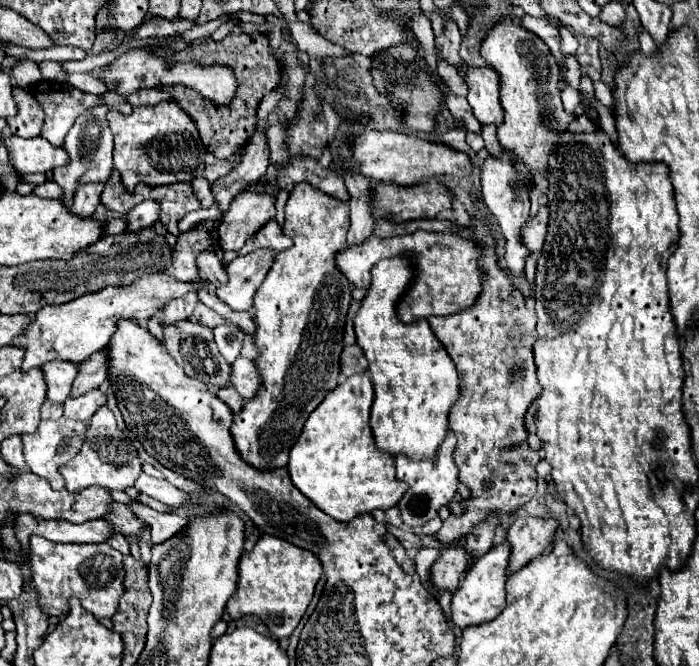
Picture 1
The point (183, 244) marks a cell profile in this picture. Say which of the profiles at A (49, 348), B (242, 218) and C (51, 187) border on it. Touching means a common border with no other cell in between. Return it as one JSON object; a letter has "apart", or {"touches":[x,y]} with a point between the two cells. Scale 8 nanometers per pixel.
{"A":{"touches":[179,279]},"B":{"touches":[217,231]},"C":"apart"}

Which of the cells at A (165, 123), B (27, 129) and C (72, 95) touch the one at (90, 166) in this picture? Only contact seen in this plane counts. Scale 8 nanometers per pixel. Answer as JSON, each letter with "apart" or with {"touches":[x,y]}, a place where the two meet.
{"A":{"touches":[112,139]},"B":"apart","C":{"touches":[79,115]}}

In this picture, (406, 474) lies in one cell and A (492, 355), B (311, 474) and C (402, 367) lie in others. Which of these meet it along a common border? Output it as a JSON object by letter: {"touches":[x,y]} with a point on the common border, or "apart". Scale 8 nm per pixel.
{"A":{"touches":[453,453]},"B":{"touches":[399,480]},"C":{"touches":[424,459]}}

